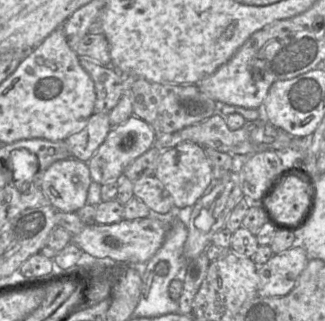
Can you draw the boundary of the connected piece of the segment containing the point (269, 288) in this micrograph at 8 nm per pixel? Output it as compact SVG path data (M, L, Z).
M300 243L272 257L264 264L257 265L260 297L287 295L295 286L300 273L308 263L306 251Z

